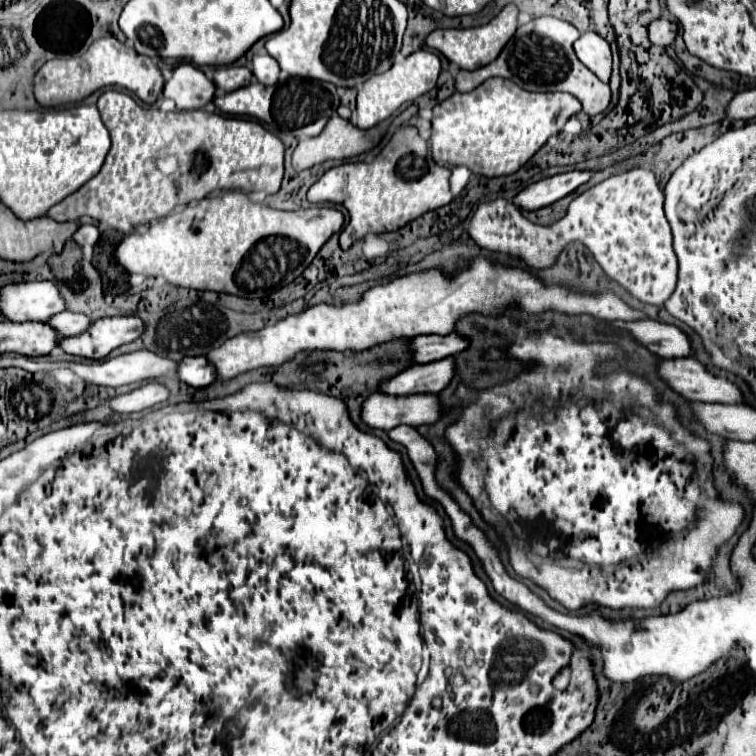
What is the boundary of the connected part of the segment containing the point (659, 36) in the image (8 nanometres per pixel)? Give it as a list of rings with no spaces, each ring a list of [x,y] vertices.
[[[658,17],[658,19],[654,19],[650,23],[648,29],[650,29],[650,41],[654,45],[666,47],[666,45],[670,45],[674,41],[676,31],[678,31],[678,25],[672,23],[672,21],[668,21],[666,17]]]

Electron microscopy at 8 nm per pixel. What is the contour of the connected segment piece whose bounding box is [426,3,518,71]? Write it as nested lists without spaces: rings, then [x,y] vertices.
[[[514,3],[506,5],[490,23],[482,27],[472,27],[472,29],[436,29],[428,35],[426,45],[430,49],[440,51],[448,61],[456,63],[460,69],[478,69],[488,65],[502,49],[504,45],[512,39],[516,33],[516,19],[518,19],[518,7]]]

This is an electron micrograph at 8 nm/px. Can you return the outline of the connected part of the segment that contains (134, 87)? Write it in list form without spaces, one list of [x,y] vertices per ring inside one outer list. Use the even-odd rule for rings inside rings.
[[[106,35],[96,39],[90,45],[90,49],[80,57],[46,61],[36,73],[34,95],[42,107],[58,107],[82,101],[102,87],[124,87],[134,95],[138,95],[144,103],[152,105],[162,93],[164,84],[165,80],[160,73],[158,61],[156,64],[150,57],[136,53],[134,47],[126,47],[116,37]]]

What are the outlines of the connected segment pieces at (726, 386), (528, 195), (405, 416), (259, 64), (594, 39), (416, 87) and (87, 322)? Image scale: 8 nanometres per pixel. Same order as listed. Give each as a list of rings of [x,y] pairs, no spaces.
[[[664,359],[660,377],[680,395],[702,403],[744,403],[744,395],[736,383],[726,377],[712,375],[698,359]]]
[[[568,171],[568,173],[560,173],[548,179],[542,179],[530,187],[526,187],[524,191],[520,191],[514,197],[514,203],[520,205],[526,211],[536,211],[540,207],[552,205],[554,201],[570,195],[572,191],[576,191],[580,185],[584,185],[586,181],[592,179],[596,171]]]
[[[374,393],[364,399],[360,409],[362,421],[372,429],[392,429],[398,425],[428,425],[440,417],[438,397],[430,393],[412,397],[380,397]]]
[[[262,51],[262,53],[256,53],[252,59],[252,73],[260,83],[274,85],[278,81],[280,65],[266,51]]]
[[[586,31],[576,43],[574,43],[576,57],[604,83],[610,79],[612,71],[612,53],[608,47],[608,41],[600,37],[594,31]]]
[[[420,49],[420,51],[412,53],[412,55],[408,55],[402,63],[394,63],[386,73],[380,73],[380,75],[368,79],[364,83],[364,87],[358,91],[356,125],[360,129],[370,129],[370,127],[378,125],[380,121],[388,119],[404,103],[410,103],[410,101],[418,99],[420,95],[428,93],[436,85],[440,69],[442,69],[440,57],[436,53],[432,53],[432,51]]]
[[[64,311],[56,317],[52,317],[52,321],[48,321],[54,329],[60,329],[62,337],[76,337],[82,335],[84,331],[88,331],[88,327],[92,325],[92,319],[84,313],[72,313],[72,311]]]

